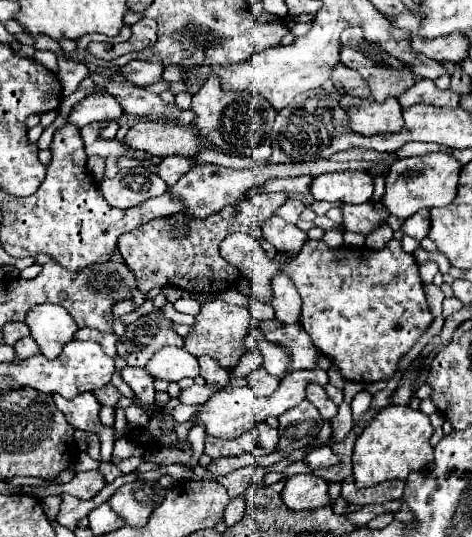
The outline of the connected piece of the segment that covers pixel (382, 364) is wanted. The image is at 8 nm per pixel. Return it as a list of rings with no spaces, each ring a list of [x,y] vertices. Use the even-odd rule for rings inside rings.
[[[234,234],[226,236],[220,244],[222,258],[226,258],[232,266],[236,266],[244,276],[248,276],[254,282],[252,294],[264,302],[270,304],[272,300],[272,288],[270,280],[274,272],[286,272],[290,280],[294,282],[298,294],[302,296],[302,314],[300,324],[310,334],[314,346],[336,364],[344,380],[358,382],[358,384],[372,384],[378,380],[390,380],[396,370],[400,358],[414,346],[414,342],[426,332],[426,328],[432,324],[432,314],[426,304],[422,280],[418,274],[418,264],[412,254],[404,252],[400,240],[390,240],[384,250],[352,250],[352,248],[340,248],[332,250],[322,240],[308,240],[302,250],[288,262],[284,262],[284,254],[276,254],[276,258],[266,258],[264,248],[260,242],[256,242],[248,234]]]

